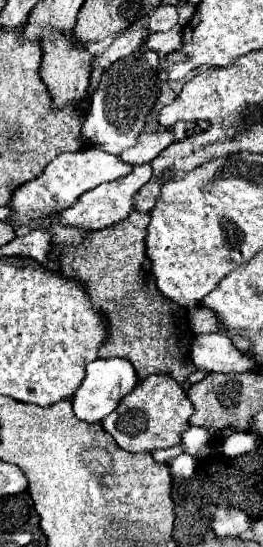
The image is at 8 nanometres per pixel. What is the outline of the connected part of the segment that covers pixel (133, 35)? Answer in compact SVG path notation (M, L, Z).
M142 22L126 28L122 34L118 34L118 38L108 46L108 50L102 56L94 56L94 66L104 66L106 68L112 62L136 52L144 44L148 34L150 34L150 30Z

